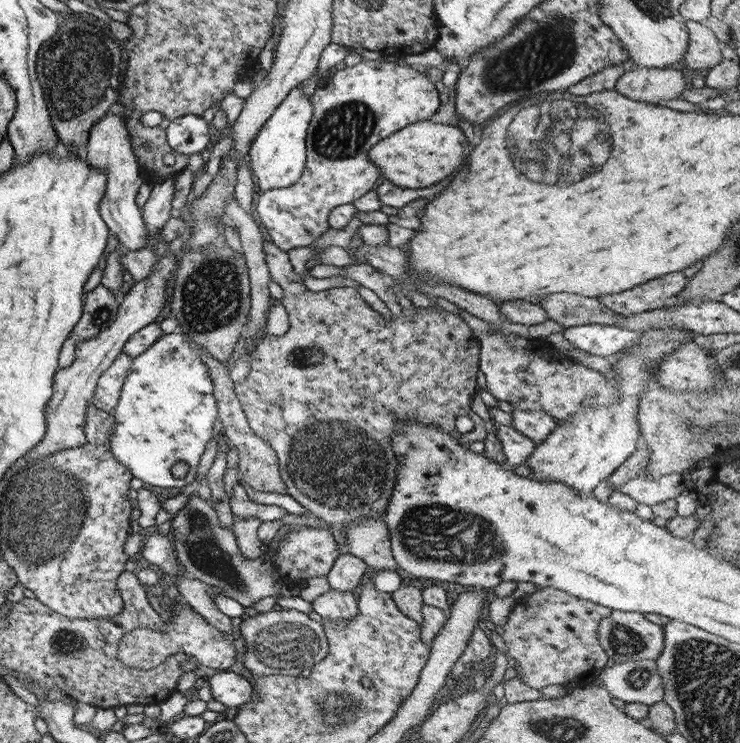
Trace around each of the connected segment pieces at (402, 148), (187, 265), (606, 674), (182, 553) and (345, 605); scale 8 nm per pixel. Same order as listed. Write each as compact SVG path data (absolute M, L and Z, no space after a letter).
M431 120L418 121L380 140L369 152L370 161L380 169L380 176L402 188L428 188L436 186L458 170L466 162L466 135L460 127L436 123Z
M228 242L222 246L210 243L180 258L180 262L169 304L178 320L178 331L211 358L226 365L251 311L251 286L245 257L234 252Z
M655 660L611 664L612 667L604 667L598 677L612 697L648 707L663 700L665 690Z
M198 494L190 495L188 504L174 514L171 520L171 534L173 537L173 547L175 555L180 558L180 564L191 578L196 578L204 582L210 589L222 590L224 596L234 598L236 602L240 602L242 606L252 606L266 596L277 595L284 585L284 581L280 578L280 573L274 569L274 552L278 547L281 537L285 537L291 531L290 525L283 525L278 529L277 534L273 537L268 545L269 550L262 556L255 559L244 557L236 535L234 535L233 527L223 528L218 519L218 512L212 507L211 502L201 499Z
M330 589L312 601L313 612L328 620L351 620L358 613L358 601L352 591Z

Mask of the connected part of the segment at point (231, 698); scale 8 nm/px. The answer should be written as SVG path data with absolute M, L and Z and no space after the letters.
M226 670L210 672L205 676L214 700L222 702L227 708L245 705L255 692L252 684L239 672Z

